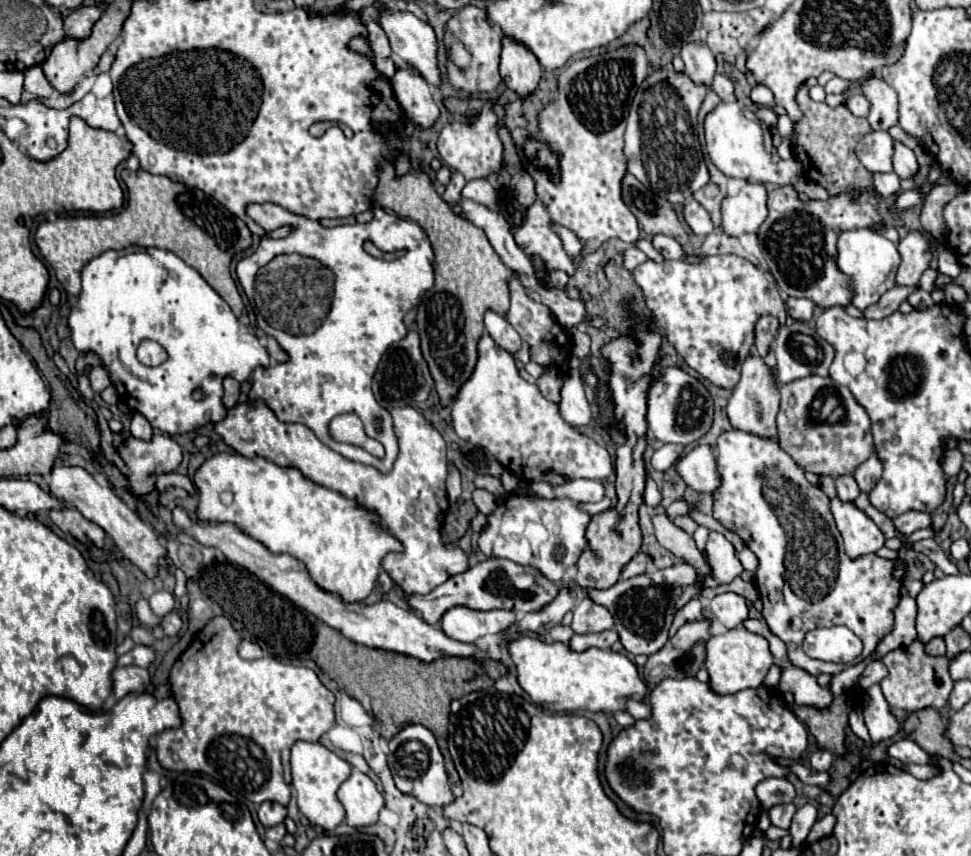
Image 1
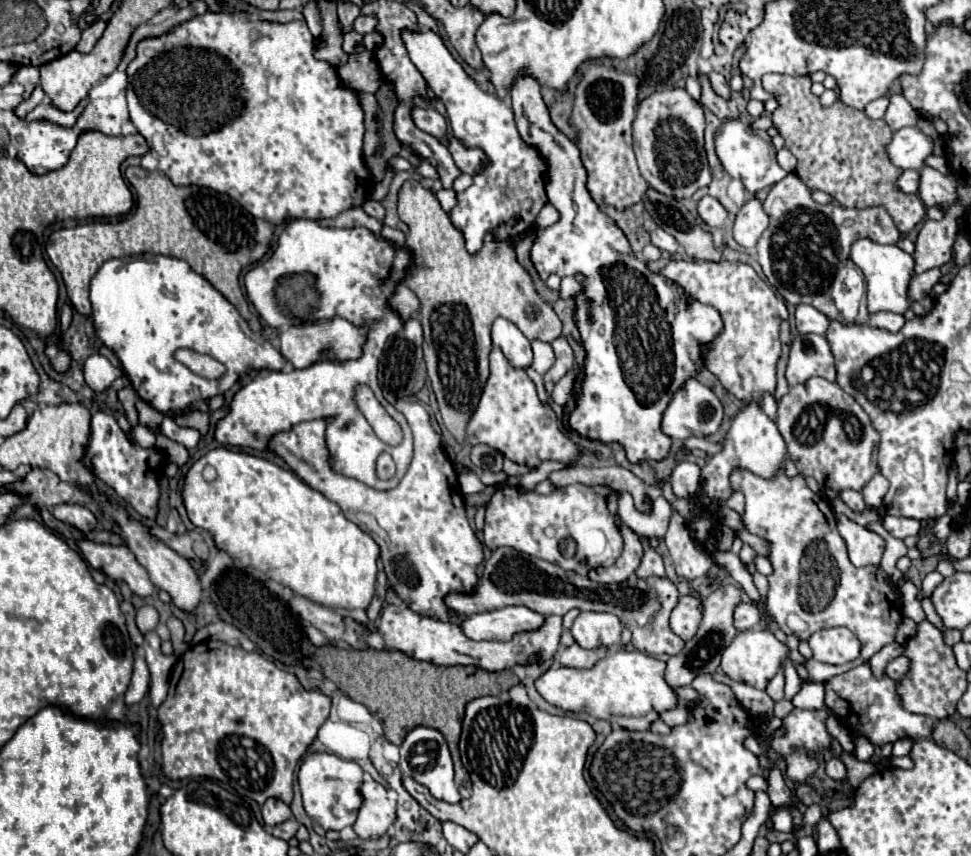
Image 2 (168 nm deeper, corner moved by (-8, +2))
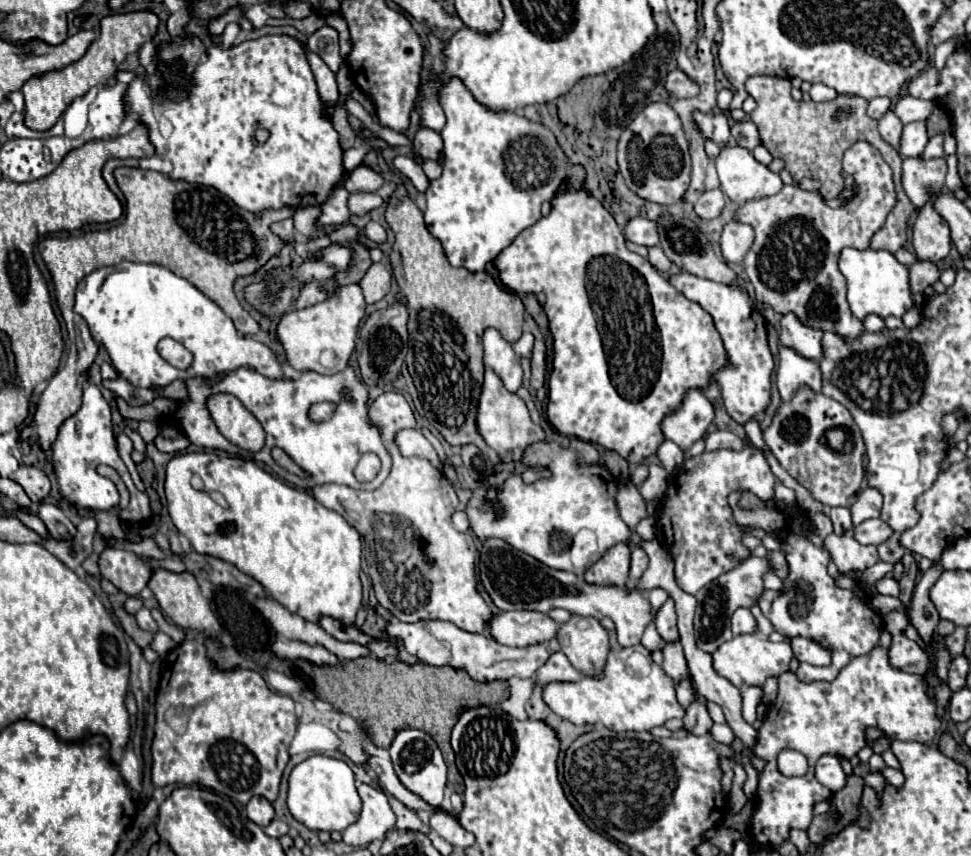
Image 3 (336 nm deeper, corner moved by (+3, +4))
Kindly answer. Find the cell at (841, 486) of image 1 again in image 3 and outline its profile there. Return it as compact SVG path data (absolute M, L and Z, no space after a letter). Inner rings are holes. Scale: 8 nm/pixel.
M831 508L829 510L829 518L833 522L833 532L837 536L843 536L847 530L853 528L851 516L849 516L849 510L847 508Z

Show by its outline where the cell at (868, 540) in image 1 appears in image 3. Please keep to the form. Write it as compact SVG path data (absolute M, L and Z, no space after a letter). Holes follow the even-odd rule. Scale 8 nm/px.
M829 534L825 538L825 550L831 554L831 560L837 564L841 574L847 574L851 570L863 572L865 568L879 562L875 546L861 546L851 536Z

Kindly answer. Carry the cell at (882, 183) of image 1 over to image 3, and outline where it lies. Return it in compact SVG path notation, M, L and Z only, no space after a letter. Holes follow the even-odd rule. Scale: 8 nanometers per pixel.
M905 158L903 160L903 188L909 200L923 208L925 202L933 200L945 190L947 164L945 158Z

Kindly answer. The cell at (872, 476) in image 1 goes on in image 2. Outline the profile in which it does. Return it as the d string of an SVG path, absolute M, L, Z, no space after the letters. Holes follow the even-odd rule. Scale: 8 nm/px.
M876 472L874 474L874 478L864 486L864 490L862 490L862 494L864 494L864 502L866 502L866 506L868 508L880 508L882 506L882 498L884 498L884 494L888 492L888 480L880 474L880 472Z

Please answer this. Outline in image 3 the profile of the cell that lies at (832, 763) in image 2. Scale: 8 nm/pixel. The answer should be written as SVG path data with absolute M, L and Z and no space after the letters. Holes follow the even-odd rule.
M831 754L821 756L815 766L815 776L823 786L827 786L833 792L839 792L841 788L845 788L847 776L845 776L845 772L841 768L841 760L837 756L831 756Z

